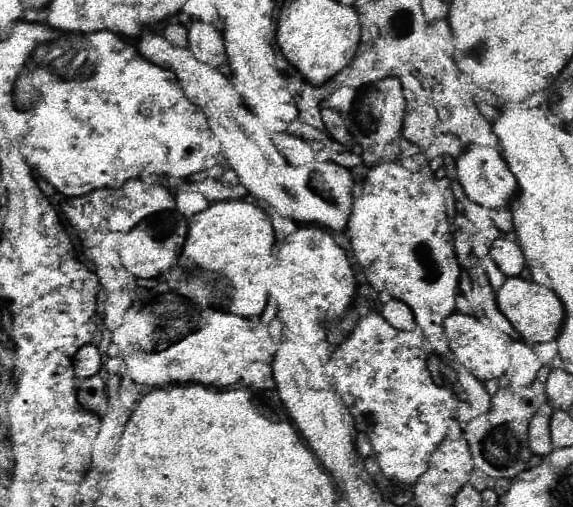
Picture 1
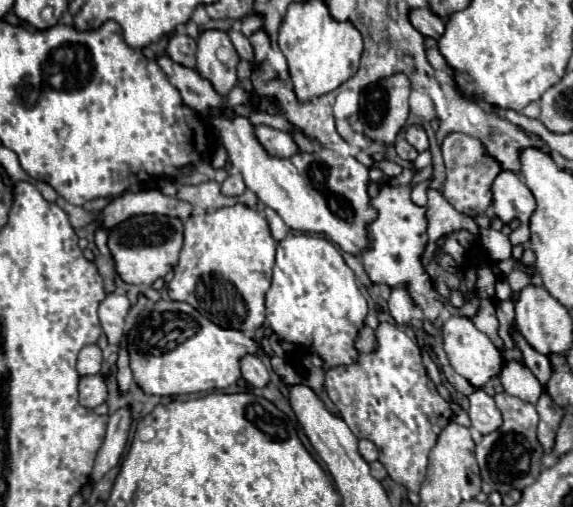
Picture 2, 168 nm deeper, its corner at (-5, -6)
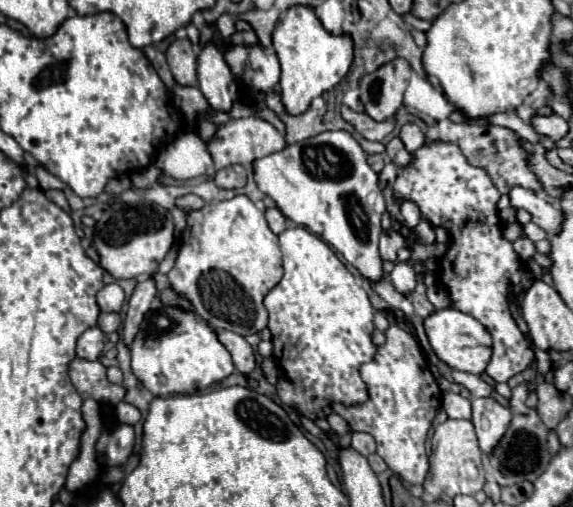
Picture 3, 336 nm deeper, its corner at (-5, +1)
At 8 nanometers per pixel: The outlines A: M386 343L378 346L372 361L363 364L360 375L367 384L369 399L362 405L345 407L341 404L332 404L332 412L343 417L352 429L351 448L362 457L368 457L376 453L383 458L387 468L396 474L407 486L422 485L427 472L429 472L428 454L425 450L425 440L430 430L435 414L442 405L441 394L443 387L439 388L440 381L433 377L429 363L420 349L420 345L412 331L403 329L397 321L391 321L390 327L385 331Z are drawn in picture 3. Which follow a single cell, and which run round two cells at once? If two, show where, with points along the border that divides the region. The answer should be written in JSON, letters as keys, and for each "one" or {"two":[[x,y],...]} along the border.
{"A":{"two":[[353,432],[367,432],[375,441],[376,451]]}}

